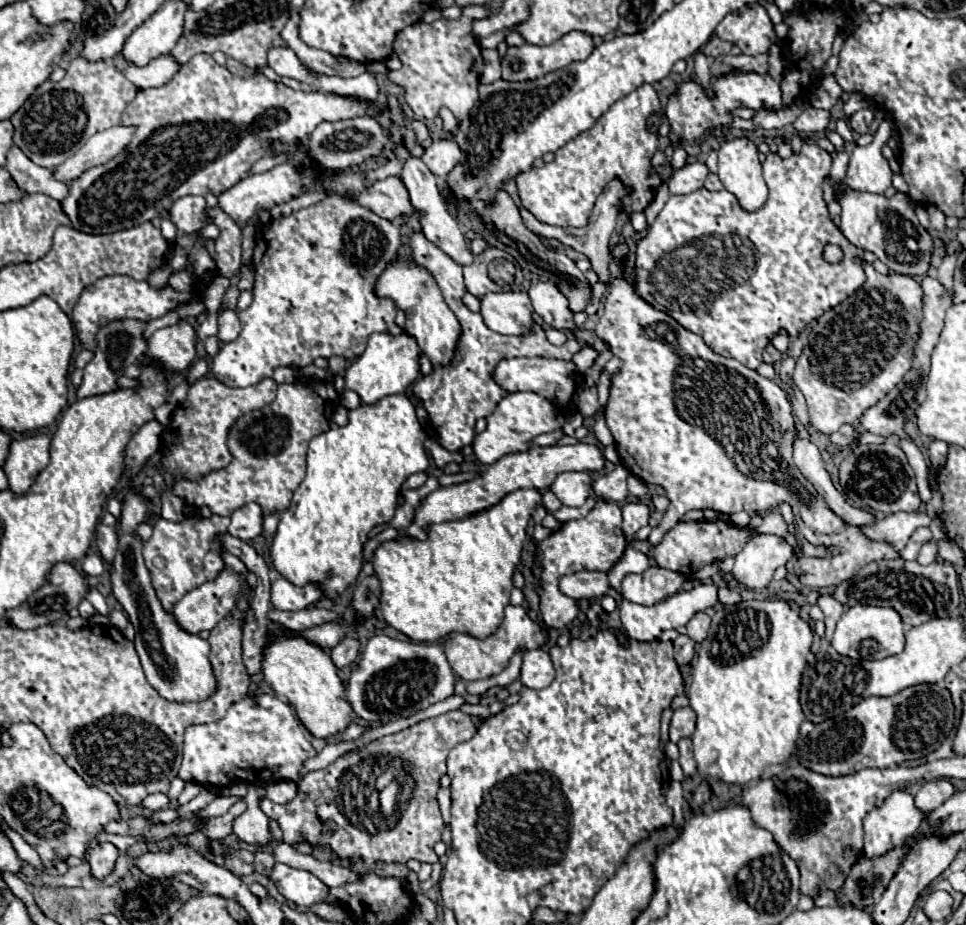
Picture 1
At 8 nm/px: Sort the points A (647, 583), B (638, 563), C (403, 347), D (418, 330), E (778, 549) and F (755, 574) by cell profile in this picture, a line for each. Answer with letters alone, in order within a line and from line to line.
A
B
C
D
E F

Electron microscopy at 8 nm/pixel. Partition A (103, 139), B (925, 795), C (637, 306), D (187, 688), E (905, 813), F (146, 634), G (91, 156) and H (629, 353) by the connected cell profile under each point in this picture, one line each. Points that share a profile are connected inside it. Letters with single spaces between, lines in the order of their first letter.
A G
B
C H
D F
E

